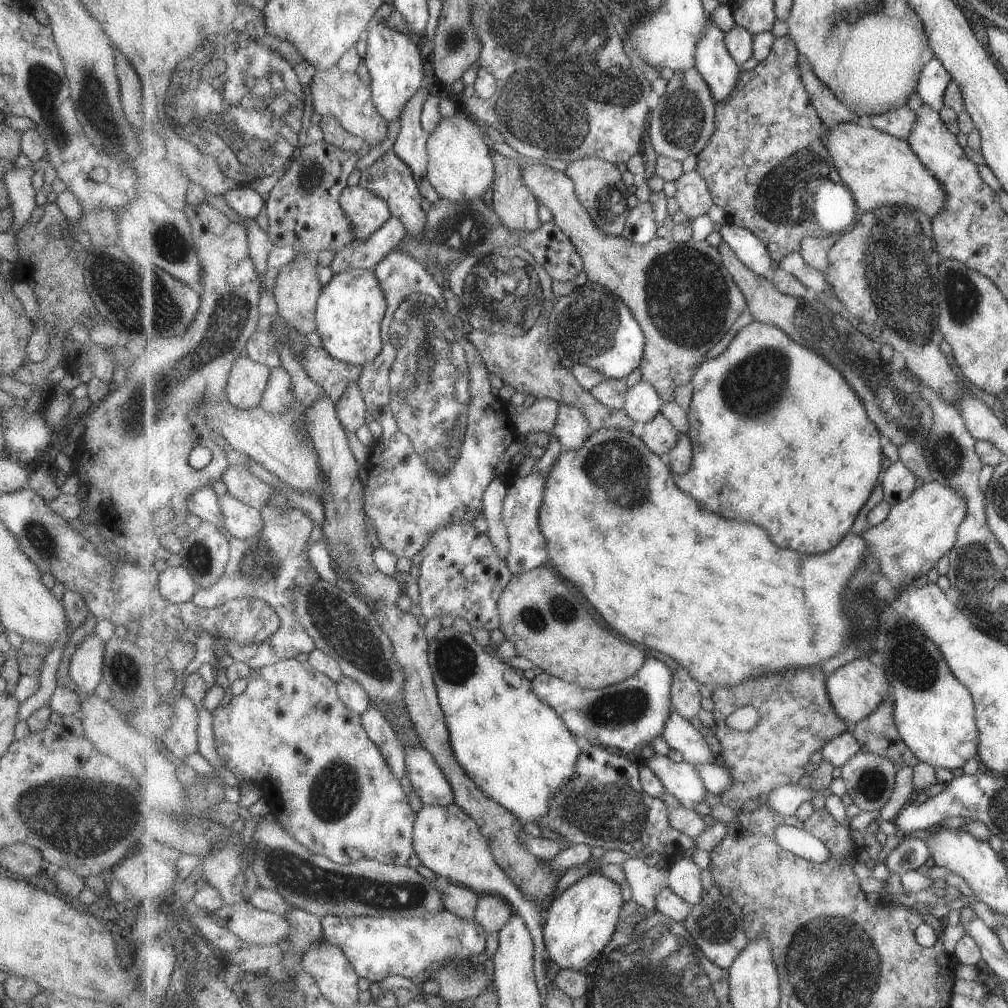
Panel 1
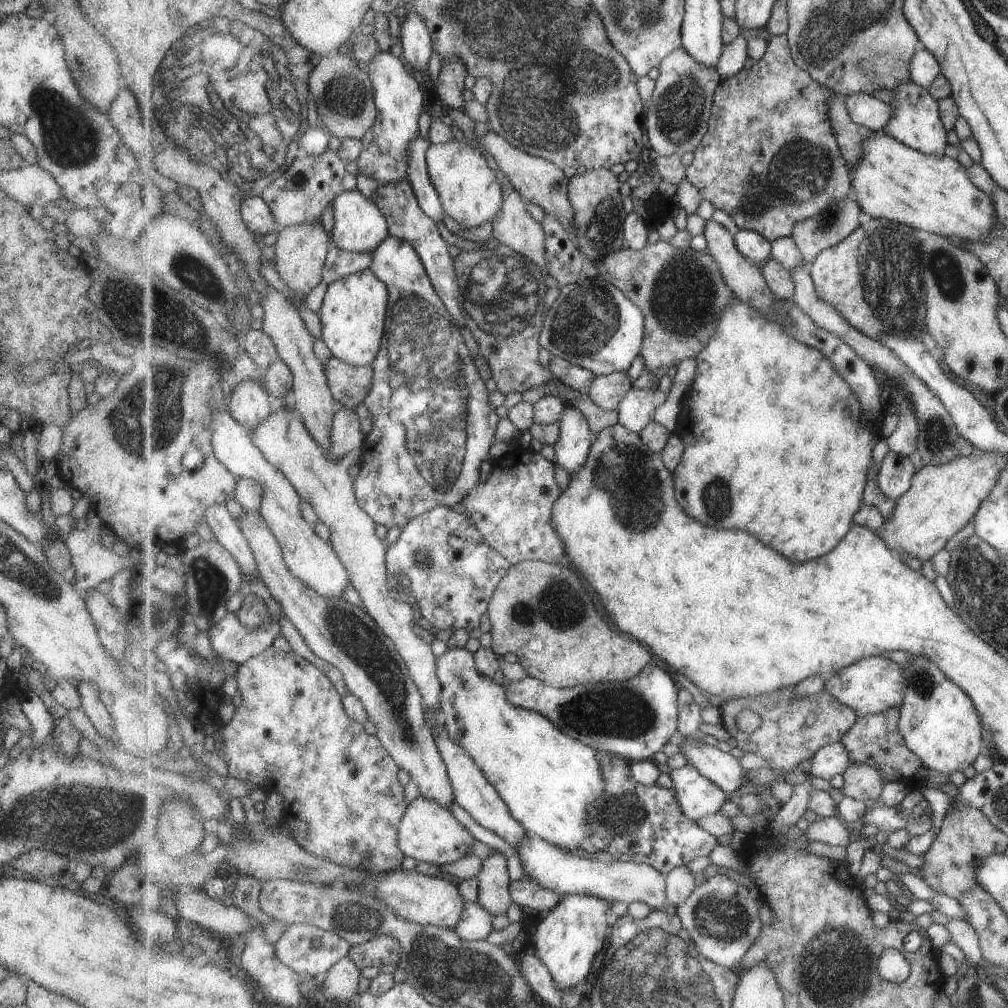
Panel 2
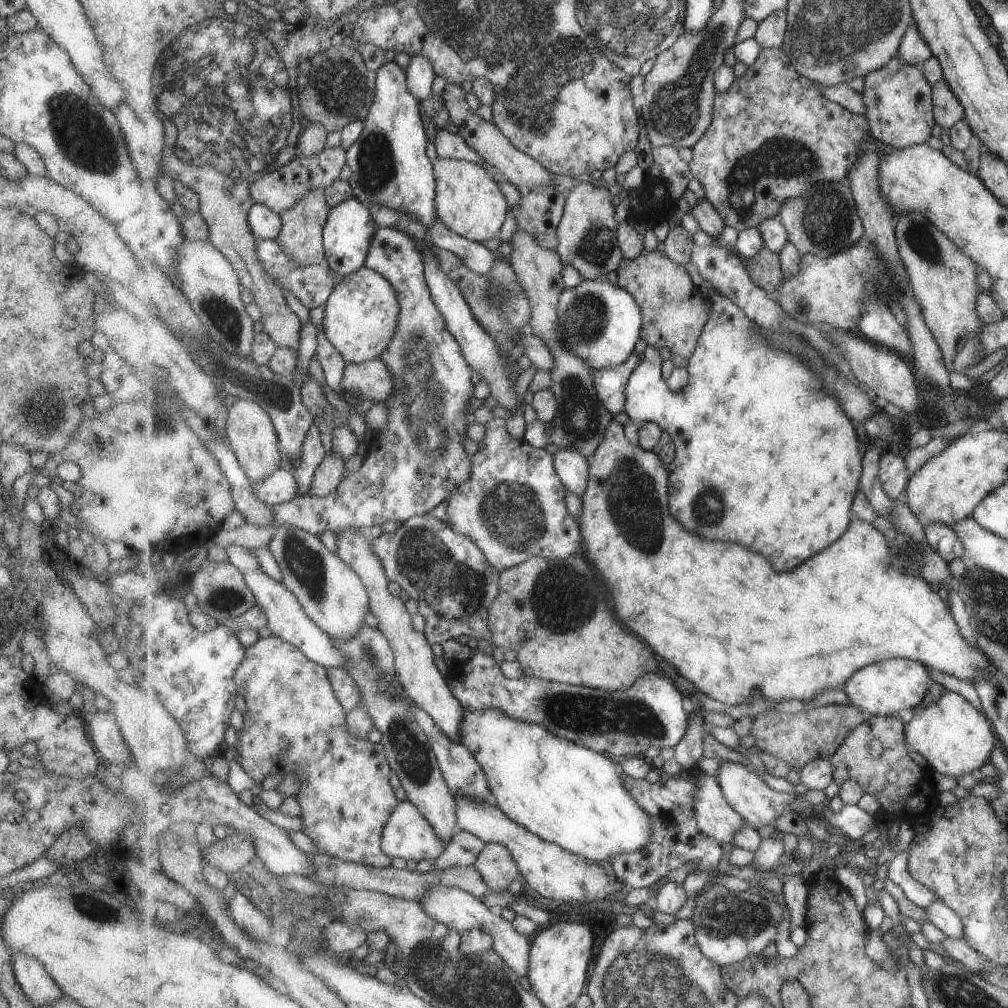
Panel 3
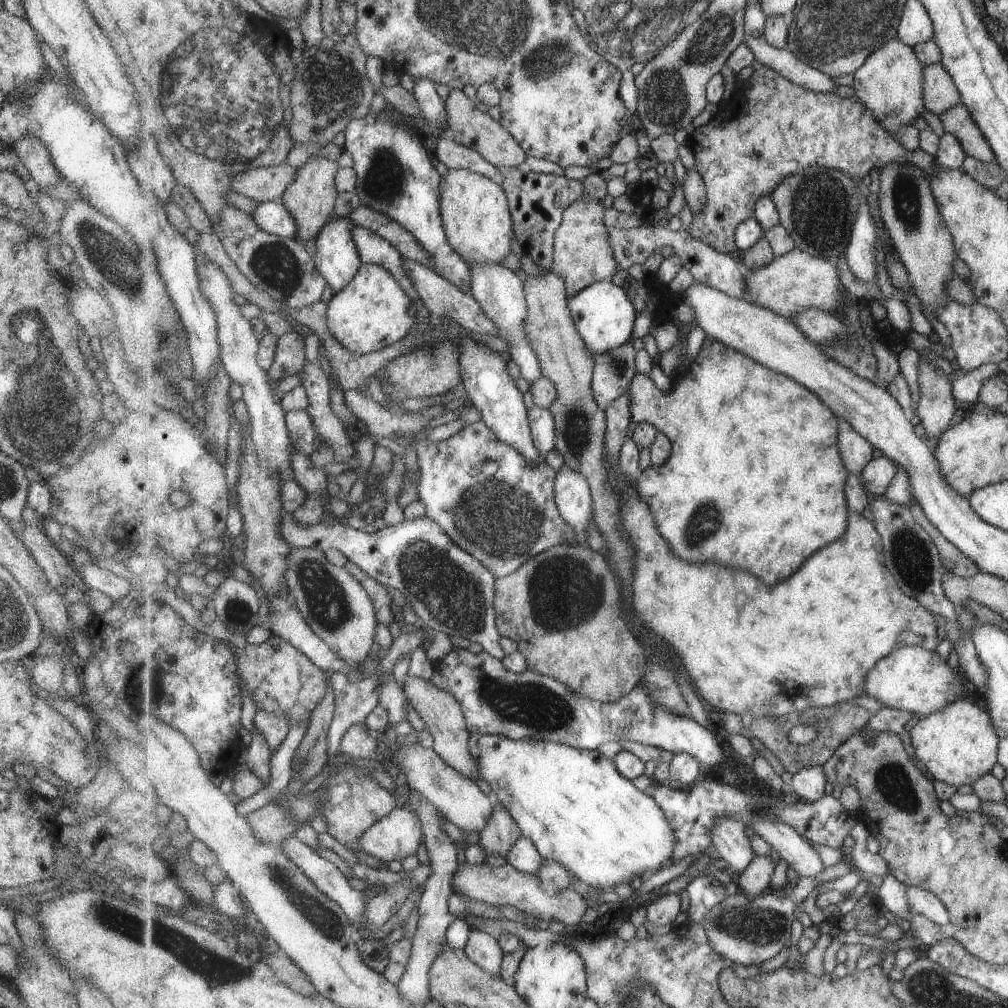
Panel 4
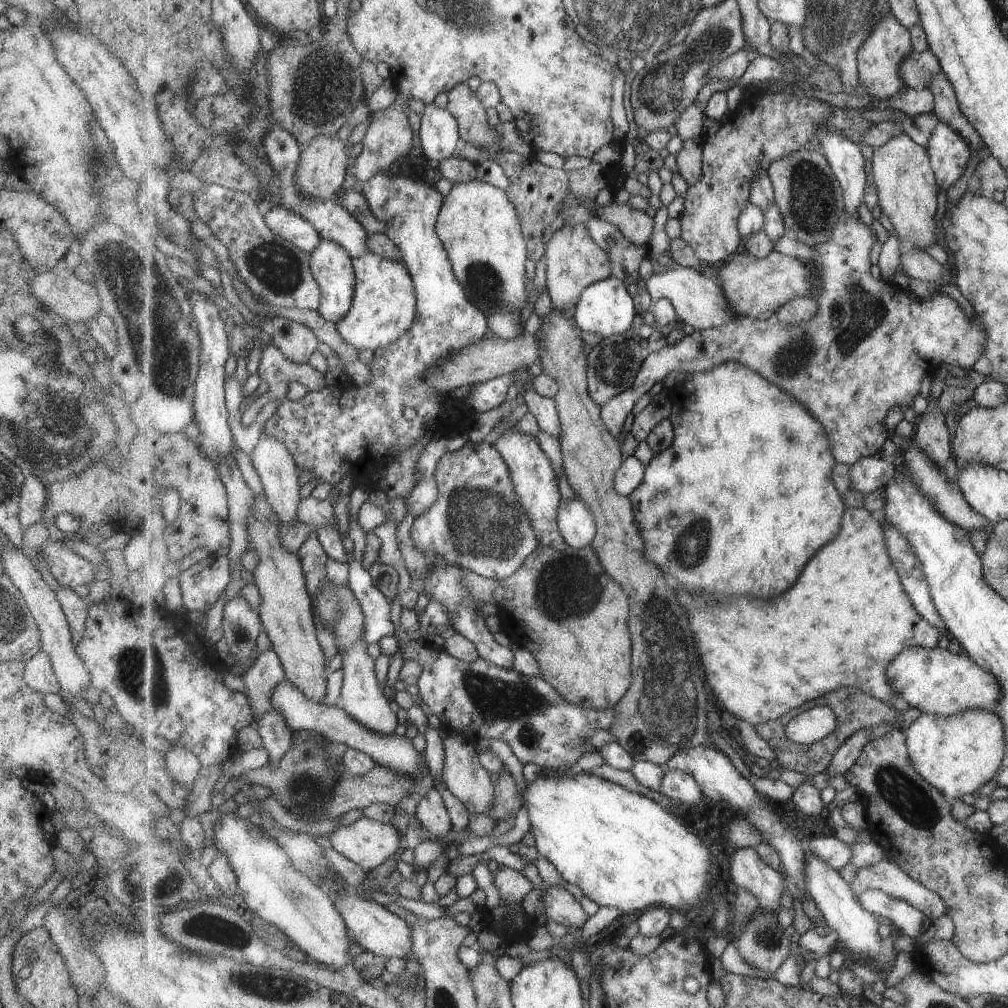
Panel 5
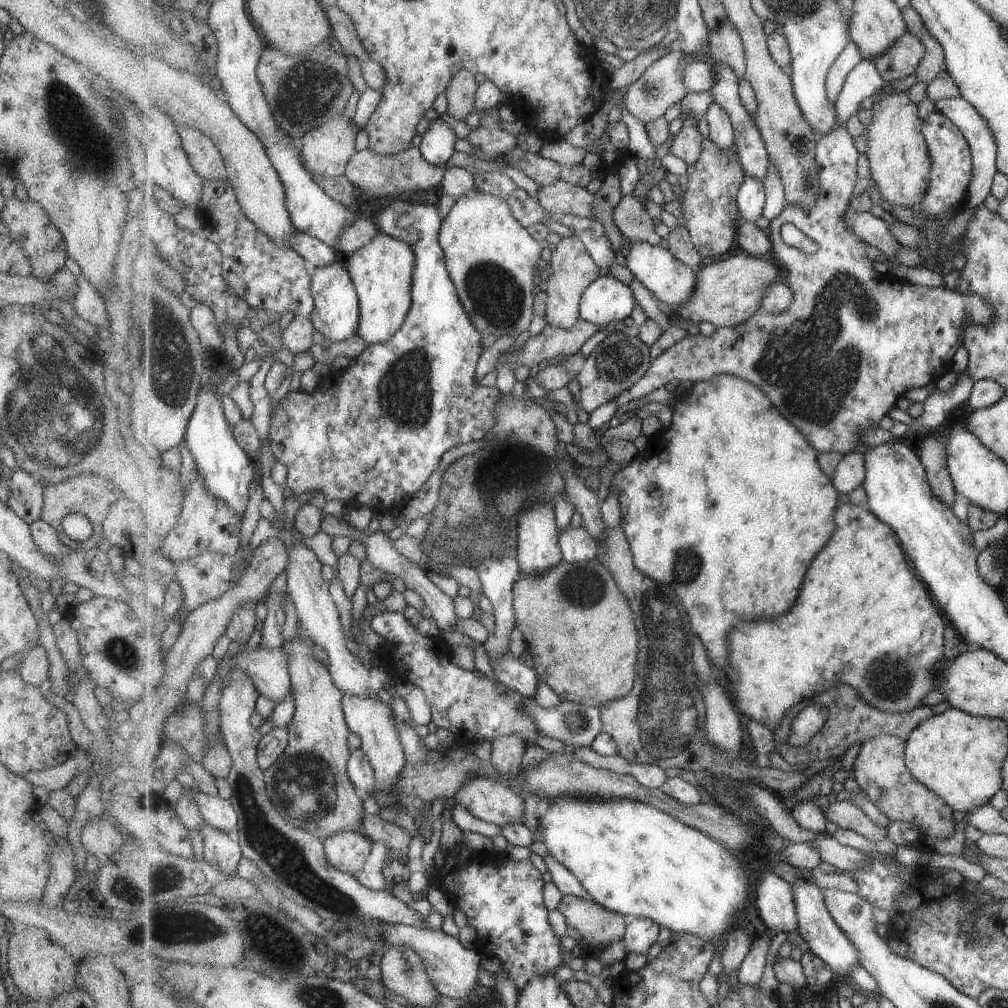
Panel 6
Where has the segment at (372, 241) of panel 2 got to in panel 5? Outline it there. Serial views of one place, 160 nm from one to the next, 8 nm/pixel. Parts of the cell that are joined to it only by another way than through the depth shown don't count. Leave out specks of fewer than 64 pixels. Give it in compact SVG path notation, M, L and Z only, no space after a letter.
M322 239L317 249L312 252L311 270L314 272L315 280L318 280L322 288L322 303L318 311L328 320L338 323L343 320L354 304L354 296L358 286L354 258L338 242Z

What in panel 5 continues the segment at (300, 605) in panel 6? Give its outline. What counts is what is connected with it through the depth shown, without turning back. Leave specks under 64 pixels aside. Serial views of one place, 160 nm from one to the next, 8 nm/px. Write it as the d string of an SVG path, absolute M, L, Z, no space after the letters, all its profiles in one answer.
M262 431L262 435L251 453L251 462L258 471L257 475L263 484L265 496L279 515L282 526L293 521L299 521L299 503L302 499L299 495L300 468L289 447L267 431Z

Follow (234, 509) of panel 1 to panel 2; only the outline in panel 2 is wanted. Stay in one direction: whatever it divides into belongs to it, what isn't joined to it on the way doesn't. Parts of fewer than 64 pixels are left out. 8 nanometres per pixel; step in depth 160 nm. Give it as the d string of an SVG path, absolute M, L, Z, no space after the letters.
M244 509L237 522L254 552L260 576L270 588L277 603L282 607L283 614L299 629L317 656L334 664L343 672L348 689L363 701L369 720L377 726L376 735L379 740L382 740L383 746L394 756L400 768L409 773L411 780L418 786L420 796L436 800L440 805L452 810L455 796L446 761L443 760L442 752L436 743L433 728L426 721L426 706L423 702L422 692L410 675L407 661L399 652L395 641L387 636L378 621L367 612L363 605L353 605L343 597L321 596L314 588L307 586L299 577L296 577L287 566L283 549L269 528L268 522L260 513L260 509L252 511Z

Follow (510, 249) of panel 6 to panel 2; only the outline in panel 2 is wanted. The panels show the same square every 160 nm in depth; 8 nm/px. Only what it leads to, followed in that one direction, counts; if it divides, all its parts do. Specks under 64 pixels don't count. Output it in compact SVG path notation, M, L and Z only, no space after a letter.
M451 139L443 144L431 144L426 157L431 180L448 216L463 229L473 229L487 220L493 222L502 210L504 192L494 162L487 154L460 139Z

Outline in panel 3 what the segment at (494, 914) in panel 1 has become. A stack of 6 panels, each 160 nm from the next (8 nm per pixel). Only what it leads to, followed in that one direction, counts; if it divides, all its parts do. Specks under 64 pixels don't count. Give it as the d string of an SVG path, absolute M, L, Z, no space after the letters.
M499 842L487 843L474 866L483 874L485 882L499 892L505 892L522 874L513 852Z

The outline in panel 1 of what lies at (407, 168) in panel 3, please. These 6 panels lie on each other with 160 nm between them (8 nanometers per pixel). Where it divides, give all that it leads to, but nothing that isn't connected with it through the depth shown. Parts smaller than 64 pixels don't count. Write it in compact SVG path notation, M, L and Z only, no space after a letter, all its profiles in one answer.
M373 21L368 32L368 51L364 57L368 78L371 80L371 88L374 103L378 111L388 120L401 120L413 95L425 82L425 68L423 68L423 56L421 56L421 41L411 34L402 34L385 25L385 21Z

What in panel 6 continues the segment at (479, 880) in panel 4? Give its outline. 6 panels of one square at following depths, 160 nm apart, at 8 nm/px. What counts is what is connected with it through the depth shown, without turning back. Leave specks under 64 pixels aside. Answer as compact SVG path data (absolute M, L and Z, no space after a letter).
M564 895L559 910L565 914L568 926L579 930L589 944L611 944L623 939L626 934L628 920L624 917L615 918L615 914L619 913L605 909L595 900Z

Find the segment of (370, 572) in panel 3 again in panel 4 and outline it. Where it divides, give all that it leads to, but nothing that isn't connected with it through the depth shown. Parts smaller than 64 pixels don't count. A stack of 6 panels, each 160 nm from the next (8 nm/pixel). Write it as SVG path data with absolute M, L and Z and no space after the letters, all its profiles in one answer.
M406 675L403 689L413 708L431 732L434 738L433 748L437 751L437 754L442 756L442 759L448 765L476 782L478 776L481 775L480 768L478 760L470 752L472 732L468 727L462 704L459 704L459 701L450 692L436 687L431 681L420 677Z

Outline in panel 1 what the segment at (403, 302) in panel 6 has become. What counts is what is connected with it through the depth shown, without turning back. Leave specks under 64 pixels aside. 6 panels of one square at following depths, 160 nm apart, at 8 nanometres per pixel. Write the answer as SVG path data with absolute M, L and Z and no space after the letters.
M351 269L333 273L331 280L322 288L322 294L316 308L316 321L321 336L321 346L337 360L354 364L366 365L374 361L383 348L382 324L388 309L386 294L383 292L375 269Z

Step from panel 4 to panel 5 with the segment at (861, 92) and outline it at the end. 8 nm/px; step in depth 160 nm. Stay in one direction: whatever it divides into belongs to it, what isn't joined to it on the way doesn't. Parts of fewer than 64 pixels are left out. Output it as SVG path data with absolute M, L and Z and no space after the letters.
M893 12L888 13L858 52L861 85L868 88L869 95L876 99L890 99L909 87L902 79L900 68L908 56L911 56L913 48L911 31L897 20Z

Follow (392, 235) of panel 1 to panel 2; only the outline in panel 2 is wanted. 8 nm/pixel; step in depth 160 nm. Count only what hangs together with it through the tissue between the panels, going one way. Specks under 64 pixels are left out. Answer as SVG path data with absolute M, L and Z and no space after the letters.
M332 245L322 270L322 282L329 286L347 275L369 269L372 265L373 251L354 253Z

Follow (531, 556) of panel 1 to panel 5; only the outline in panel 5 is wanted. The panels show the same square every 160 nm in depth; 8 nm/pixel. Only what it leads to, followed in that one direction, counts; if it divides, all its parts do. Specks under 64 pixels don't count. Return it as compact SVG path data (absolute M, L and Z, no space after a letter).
M469 440L459 450L445 453L437 462L435 472L439 498L413 522L411 540L415 548L429 556L431 562L435 555L440 557L444 554L449 564L460 564L465 570L469 569L485 578L503 580L514 575L526 562L527 557L540 546L540 542L530 514L515 490L510 465L499 449L486 441Z

